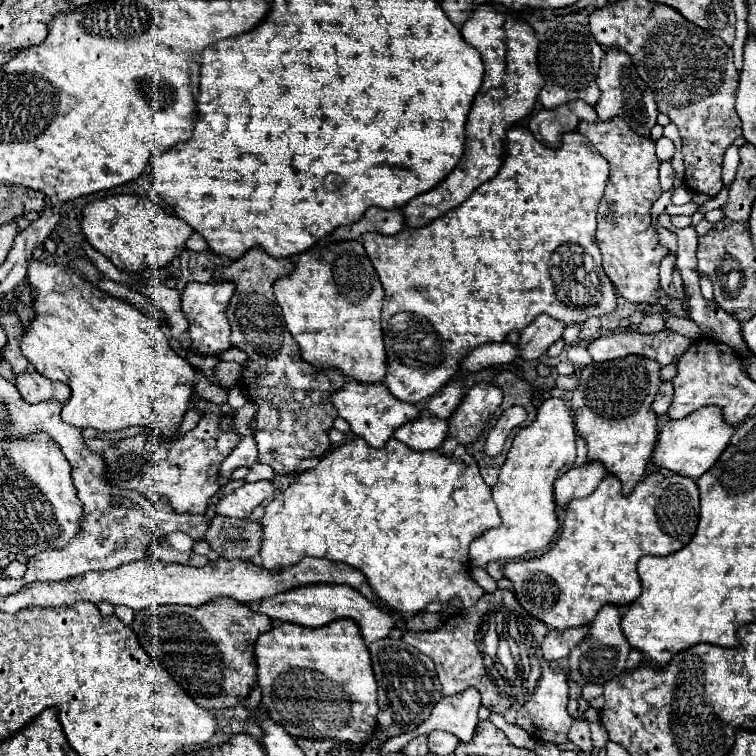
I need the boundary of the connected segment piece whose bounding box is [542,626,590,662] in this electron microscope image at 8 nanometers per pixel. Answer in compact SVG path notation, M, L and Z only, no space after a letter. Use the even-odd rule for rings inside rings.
M578 626L578 628L566 628L566 630L550 630L546 640L542 642L542 656L552 662L566 658L568 652L580 644L580 640L588 634L588 626Z

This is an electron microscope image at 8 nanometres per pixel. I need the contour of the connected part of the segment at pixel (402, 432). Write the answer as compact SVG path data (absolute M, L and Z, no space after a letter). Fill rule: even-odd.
M430 414L410 420L394 432L394 438L414 450L434 450L442 444L442 436L446 436L446 420Z

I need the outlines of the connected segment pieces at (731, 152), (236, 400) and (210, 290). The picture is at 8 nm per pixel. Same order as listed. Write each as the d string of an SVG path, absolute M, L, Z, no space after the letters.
M730 146L728 150L726 150L726 154L724 154L724 170L722 170L722 180L724 180L724 184L730 184L732 180L734 180L734 176L736 176L736 170L738 170L738 166L740 166L740 146Z
M232 388L232 390L230 390L228 404L232 406L232 410L238 410L238 408L242 408L246 402L248 402L248 398L246 398L246 394L242 394L242 390L240 390L240 388Z
M220 282L220 284L188 284L182 292L182 312L190 322L190 338L192 346L190 350L194 354L220 354L232 348L230 344L230 324L226 318L226 306L234 294L232 282Z

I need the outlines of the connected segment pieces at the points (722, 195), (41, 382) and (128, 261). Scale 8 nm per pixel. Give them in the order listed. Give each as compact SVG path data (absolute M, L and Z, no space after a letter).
M723 187L721 191L712 198L712 201L707 201L703 204L698 212L702 214L706 214L706 212L721 208L728 200L729 196L729 188Z
M22 372L16 376L16 388L22 394L22 398L30 404L42 402L42 400L58 400L66 402L70 398L70 388L64 382L54 382L50 378L44 378L40 372Z
M114 194L114 196L106 196L100 200L88 202L82 210L82 216L84 216L82 218L82 232L84 232L86 240L90 242L90 246L96 248L98 252L102 252L116 268L132 272L132 274L140 274L148 268L162 268L162 266L170 264L172 258L176 258L184 250L186 240L194 232L178 216L164 212L150 198L136 196L136 194Z

